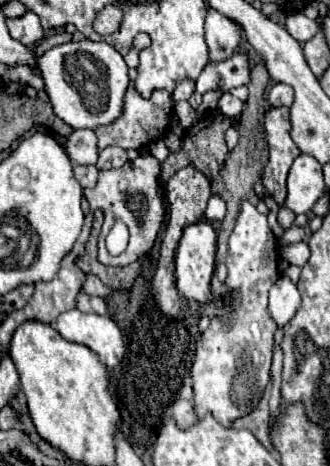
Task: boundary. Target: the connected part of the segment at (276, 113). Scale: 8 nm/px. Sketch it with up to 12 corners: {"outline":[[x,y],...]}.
{"outline":[[289,108],[265,114],[269,164],[263,186],[283,206],[287,172],[301,154],[289,136]]}

